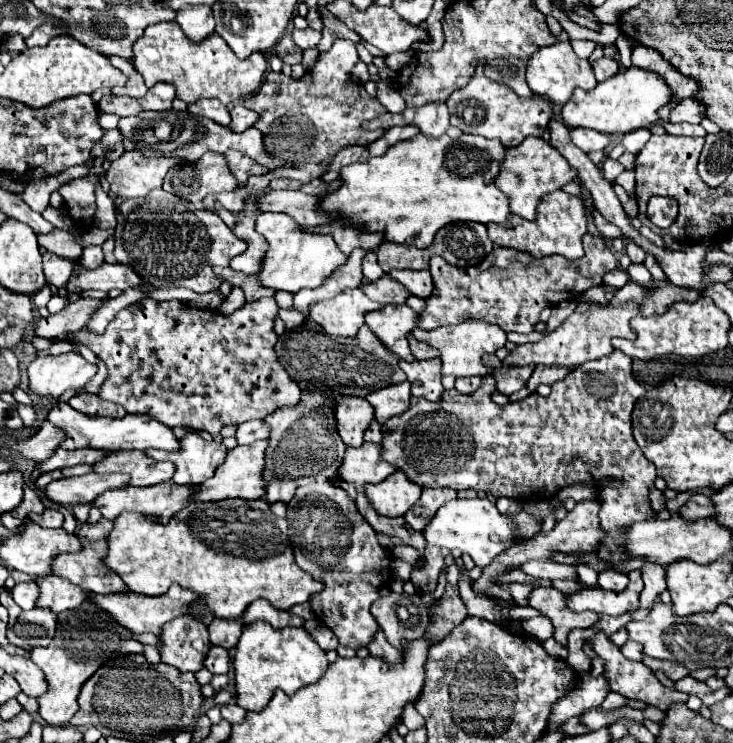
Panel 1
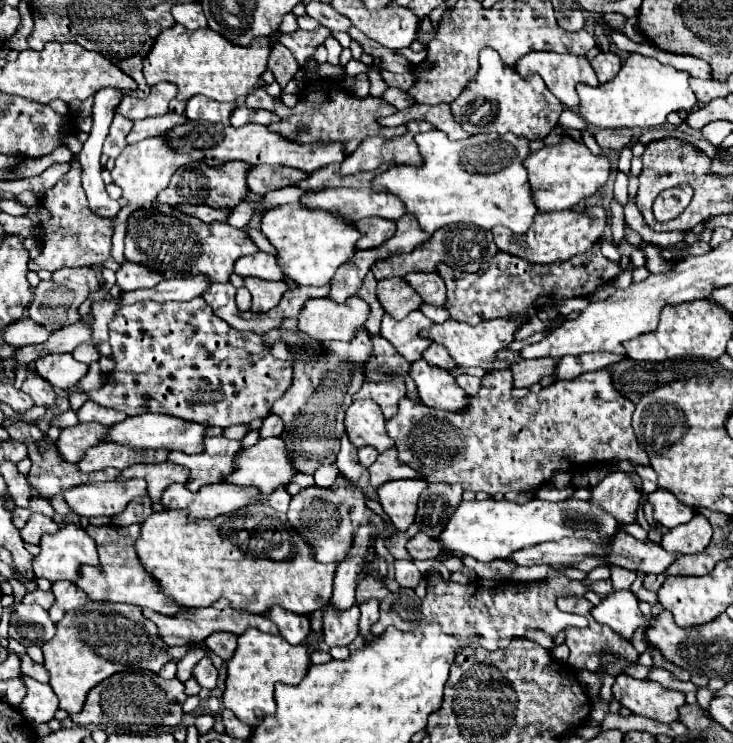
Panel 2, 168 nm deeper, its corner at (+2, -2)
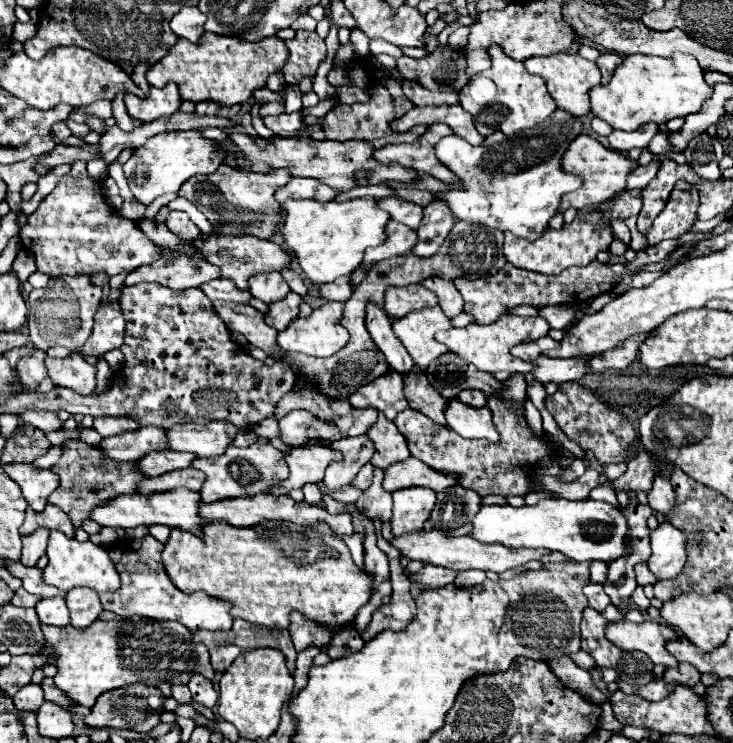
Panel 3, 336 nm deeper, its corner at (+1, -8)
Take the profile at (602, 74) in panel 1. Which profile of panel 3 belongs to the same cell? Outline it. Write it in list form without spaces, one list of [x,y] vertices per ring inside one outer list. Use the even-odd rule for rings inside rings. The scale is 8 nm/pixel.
[[[606,52],[606,54],[602,54],[602,56],[596,60],[596,64],[598,64],[600,72],[602,72],[602,84],[608,84],[608,82],[610,82],[610,78],[612,78],[612,74],[614,74],[614,68],[616,68],[620,62],[622,62],[622,56],[612,54],[612,52]]]

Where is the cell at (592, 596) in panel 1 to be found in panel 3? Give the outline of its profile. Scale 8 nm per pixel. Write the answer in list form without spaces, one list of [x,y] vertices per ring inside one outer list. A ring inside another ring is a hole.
[[[618,620],[608,624],[606,636],[622,650],[638,650],[650,656],[654,664],[664,664],[666,668],[676,668],[678,660],[666,650],[666,644],[674,638],[682,638],[674,628],[660,622],[634,624],[630,620]]]

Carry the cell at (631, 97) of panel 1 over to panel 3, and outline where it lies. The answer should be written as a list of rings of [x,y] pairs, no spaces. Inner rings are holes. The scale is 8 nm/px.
[[[674,52],[670,58],[630,54],[616,68],[616,74],[606,86],[590,90],[592,114],[608,122],[614,130],[636,130],[642,124],[666,124],[676,116],[698,112],[702,102],[712,94],[712,86],[704,80],[704,70],[690,54]]]

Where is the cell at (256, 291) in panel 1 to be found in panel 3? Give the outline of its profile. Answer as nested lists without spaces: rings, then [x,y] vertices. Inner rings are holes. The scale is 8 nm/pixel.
[[[290,292],[284,300],[270,304],[270,312],[266,314],[266,324],[270,324],[276,330],[288,328],[288,324],[298,318],[300,304],[302,304],[302,298],[296,292]]]

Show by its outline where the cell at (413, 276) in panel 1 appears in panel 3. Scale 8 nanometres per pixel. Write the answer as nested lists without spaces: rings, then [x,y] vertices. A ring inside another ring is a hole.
[[[428,278],[422,284],[438,296],[438,300],[440,300],[438,304],[440,304],[440,308],[444,310],[444,314],[448,318],[454,318],[464,310],[462,294],[456,290],[456,286],[452,282],[442,280],[442,278]]]

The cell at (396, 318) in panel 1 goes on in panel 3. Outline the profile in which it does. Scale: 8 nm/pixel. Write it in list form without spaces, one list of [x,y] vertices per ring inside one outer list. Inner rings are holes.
[[[440,306],[424,308],[400,320],[394,320],[392,328],[406,346],[406,350],[410,352],[410,356],[414,358],[414,362],[422,368],[426,368],[434,358],[438,358],[448,350],[448,346],[434,340],[434,334],[438,330],[452,328],[450,318],[446,318]]]

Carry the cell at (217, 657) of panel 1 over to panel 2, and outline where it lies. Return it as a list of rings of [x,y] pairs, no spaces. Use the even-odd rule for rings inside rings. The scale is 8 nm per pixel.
[[[205,656],[203,660],[199,660],[199,664],[195,666],[193,670],[193,678],[203,686],[203,688],[209,688],[213,690],[215,688],[215,682],[217,682],[217,670],[211,662],[209,656]]]

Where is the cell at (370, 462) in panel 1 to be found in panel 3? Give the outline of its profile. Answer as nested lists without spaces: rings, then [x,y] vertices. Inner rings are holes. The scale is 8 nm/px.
[[[408,458],[404,462],[390,466],[384,476],[384,488],[388,492],[410,486],[426,486],[432,488],[434,492],[440,492],[454,484],[456,484],[456,474],[440,474],[430,466],[424,466],[424,462],[420,462],[418,458]]]

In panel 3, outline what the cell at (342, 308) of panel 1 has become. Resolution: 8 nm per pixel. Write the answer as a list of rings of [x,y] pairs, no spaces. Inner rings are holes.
[[[326,302],[308,318],[298,318],[292,326],[278,332],[278,346],[286,352],[332,356],[348,342],[348,330],[340,326],[340,318],[342,302]]]

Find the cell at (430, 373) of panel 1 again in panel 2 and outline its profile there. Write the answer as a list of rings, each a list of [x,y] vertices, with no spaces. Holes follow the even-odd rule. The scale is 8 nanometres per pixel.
[[[421,358],[411,364],[409,376],[415,380],[419,400],[423,404],[451,412],[465,408],[469,396],[455,384],[449,372],[443,372]]]

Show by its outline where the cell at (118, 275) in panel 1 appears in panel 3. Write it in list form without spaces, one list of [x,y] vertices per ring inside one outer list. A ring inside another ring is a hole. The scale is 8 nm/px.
[[[180,256],[180,258],[172,258],[172,262],[164,262],[162,258],[160,262],[140,266],[128,274],[124,284],[134,286],[138,282],[160,282],[162,286],[168,286],[172,290],[186,290],[186,288],[202,286],[216,278],[222,278],[218,266],[212,266],[206,260]]]

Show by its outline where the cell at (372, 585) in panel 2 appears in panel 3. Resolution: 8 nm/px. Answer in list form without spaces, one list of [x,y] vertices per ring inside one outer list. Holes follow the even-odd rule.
[[[208,522],[204,538],[192,532],[172,530],[164,554],[164,566],[174,586],[182,592],[206,592],[210,596],[232,602],[234,618],[244,618],[252,624],[266,628],[288,628],[290,612],[298,610],[308,620],[328,626],[346,626],[354,622],[356,612],[372,596],[372,576],[354,564],[346,544],[330,534],[316,532],[314,528],[296,526],[292,522],[264,522],[254,528],[234,528],[220,522]]]

